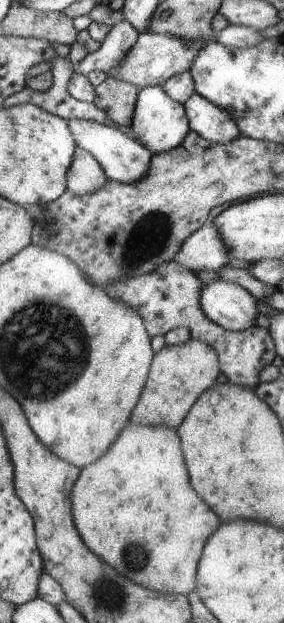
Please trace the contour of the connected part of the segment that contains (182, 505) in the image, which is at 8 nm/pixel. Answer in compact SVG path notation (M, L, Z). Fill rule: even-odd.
M131 423L123 429L123 437L111 445L111 453L99 457L95 465L83 467L81 473L83 477L79 477L79 485L76 481L73 487L75 495L71 497L70 505L75 505L74 526L87 549L148 590L184 596L193 592L201 550L207 537L217 529L219 519L189 485L177 433L169 427L141 427Z

